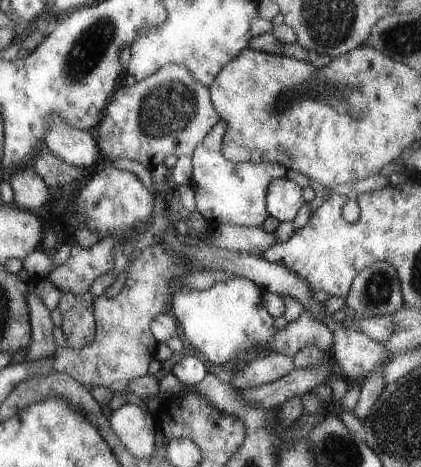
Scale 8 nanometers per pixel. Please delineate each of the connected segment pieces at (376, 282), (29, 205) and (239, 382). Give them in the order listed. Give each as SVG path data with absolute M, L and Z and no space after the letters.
M378 261L364 267L353 278L349 286L348 294L344 297L345 305L340 315L336 315L338 322L345 327L350 327L353 321L372 318L373 316L384 316L395 313L404 305L401 282L397 270L388 261Z
M31 162L18 168L10 177L10 186L13 190L14 204L19 209L38 210L50 198L50 188L43 178L33 169Z
M269 352L250 361L242 370L234 373L229 383L241 391L278 380L295 369L292 359L280 353Z

